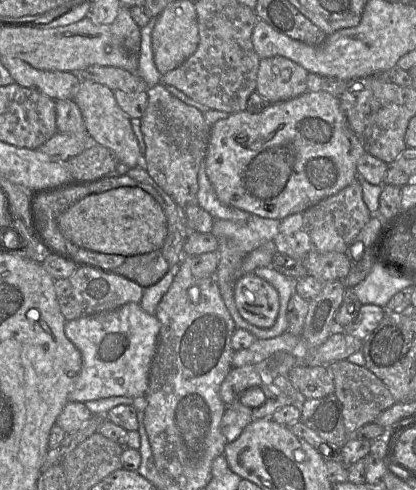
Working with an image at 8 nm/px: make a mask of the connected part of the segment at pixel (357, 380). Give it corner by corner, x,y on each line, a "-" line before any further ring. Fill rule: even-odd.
339,360
326,365
334,382
334,395
342,404
342,414
346,432
354,437
362,426
372,423
379,414
396,403
387,386
365,366
358,366
347,360

